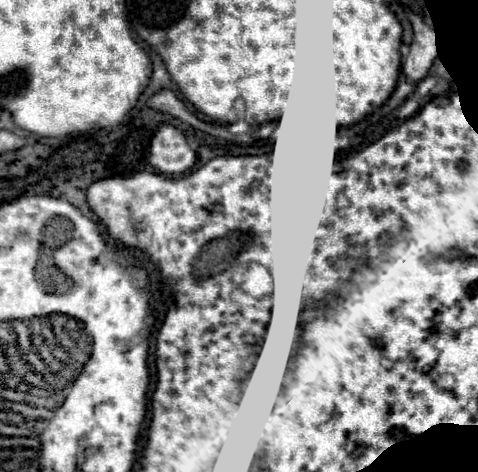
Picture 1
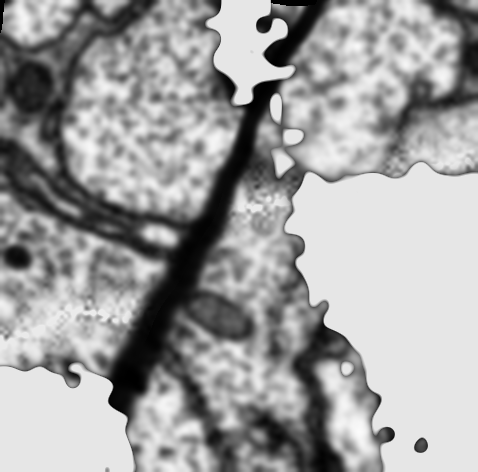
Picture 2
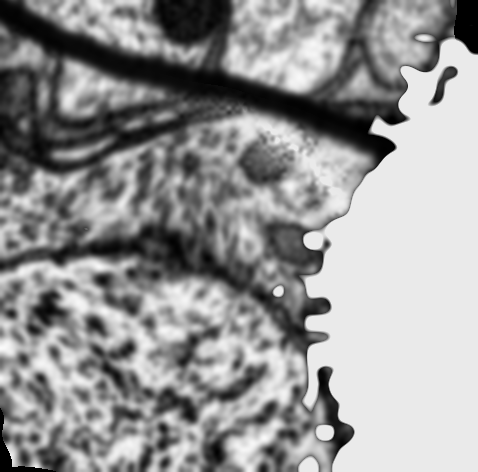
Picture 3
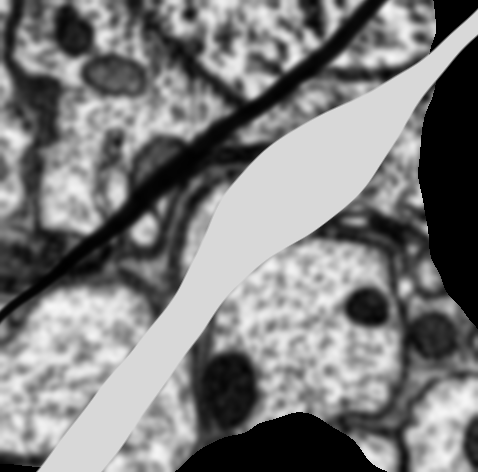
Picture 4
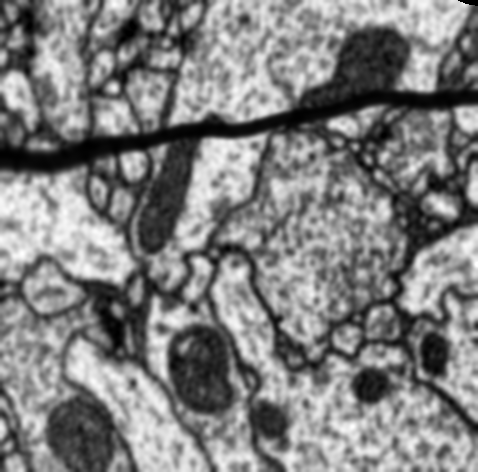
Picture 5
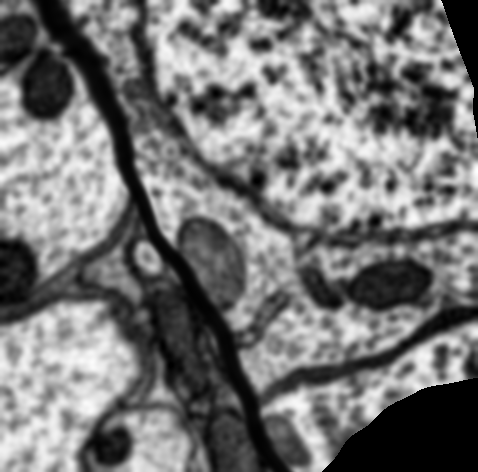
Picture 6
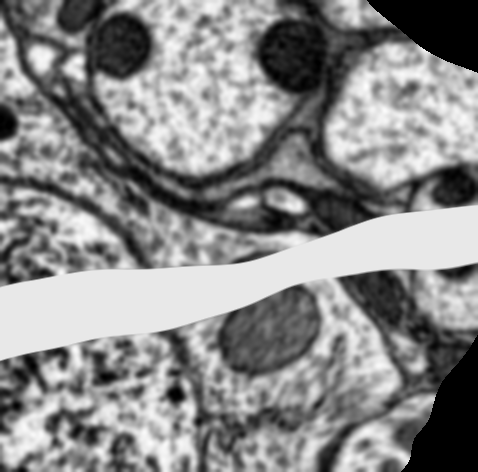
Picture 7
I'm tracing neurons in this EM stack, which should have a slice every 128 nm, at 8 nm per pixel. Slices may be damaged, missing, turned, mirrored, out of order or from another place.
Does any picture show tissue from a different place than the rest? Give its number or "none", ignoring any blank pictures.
5

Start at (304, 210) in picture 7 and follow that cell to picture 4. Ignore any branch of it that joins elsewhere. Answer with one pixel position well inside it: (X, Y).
(146, 230)

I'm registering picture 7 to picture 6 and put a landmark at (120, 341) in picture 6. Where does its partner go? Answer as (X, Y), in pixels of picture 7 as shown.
(358, 183)

